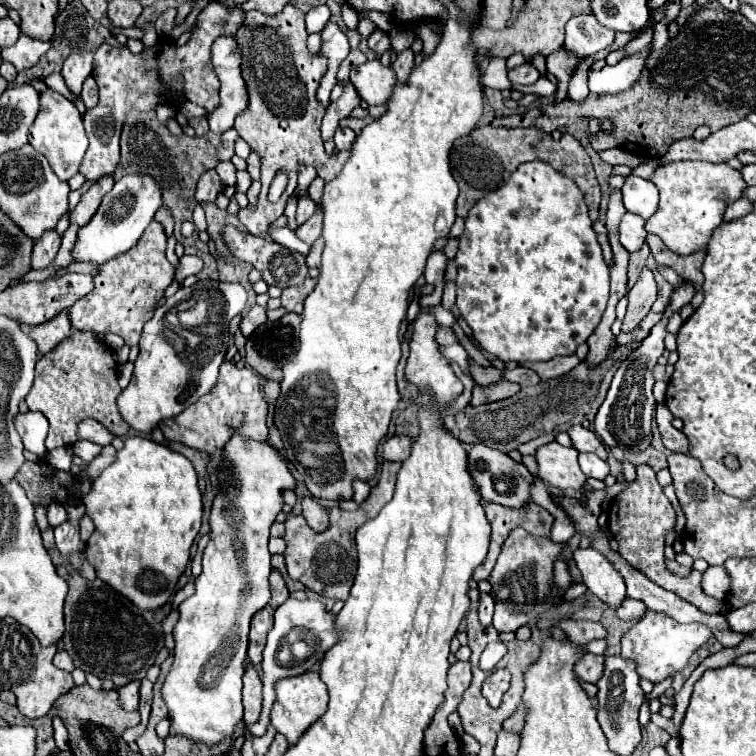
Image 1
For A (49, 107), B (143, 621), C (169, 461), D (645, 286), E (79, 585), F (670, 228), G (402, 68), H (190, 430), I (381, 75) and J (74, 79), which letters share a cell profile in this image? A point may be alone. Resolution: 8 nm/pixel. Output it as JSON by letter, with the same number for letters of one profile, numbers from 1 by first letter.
{"A":1,"B":2,"C":3,"D":4,"E":2,"F":5,"G":6,"H":7,"I":8,"J":9}

